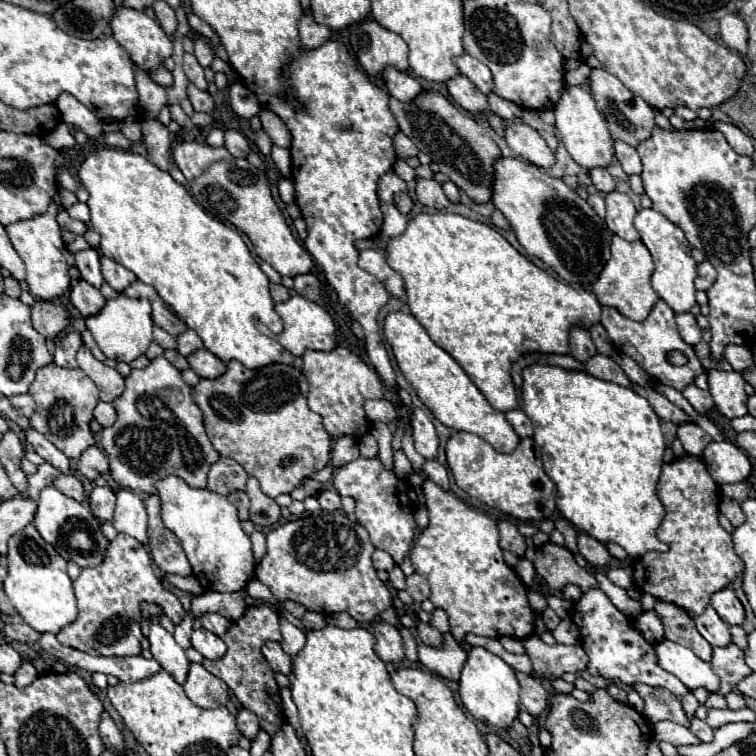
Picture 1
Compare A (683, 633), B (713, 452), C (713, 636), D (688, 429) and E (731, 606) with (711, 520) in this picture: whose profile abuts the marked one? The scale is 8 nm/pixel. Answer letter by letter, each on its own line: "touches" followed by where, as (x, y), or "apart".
A: touches (677, 606)
B: touches (709, 472)
C: touches (703, 611)
D: touches (693, 454)
E: touches (719, 590)

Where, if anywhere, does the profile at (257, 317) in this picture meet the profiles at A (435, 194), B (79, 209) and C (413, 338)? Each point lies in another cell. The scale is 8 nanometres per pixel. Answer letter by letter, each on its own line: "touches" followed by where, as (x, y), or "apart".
A: apart
B: touches (89, 213)
C: apart

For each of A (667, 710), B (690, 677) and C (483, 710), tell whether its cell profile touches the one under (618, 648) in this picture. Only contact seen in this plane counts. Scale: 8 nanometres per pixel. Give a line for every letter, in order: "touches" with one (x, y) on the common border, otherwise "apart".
A: touches (658, 686)
B: touches (667, 670)
C: apart

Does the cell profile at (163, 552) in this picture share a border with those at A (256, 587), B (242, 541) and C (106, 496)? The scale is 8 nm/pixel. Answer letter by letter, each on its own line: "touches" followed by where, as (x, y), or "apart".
A: apart
B: touches (174, 534)
C: apart

